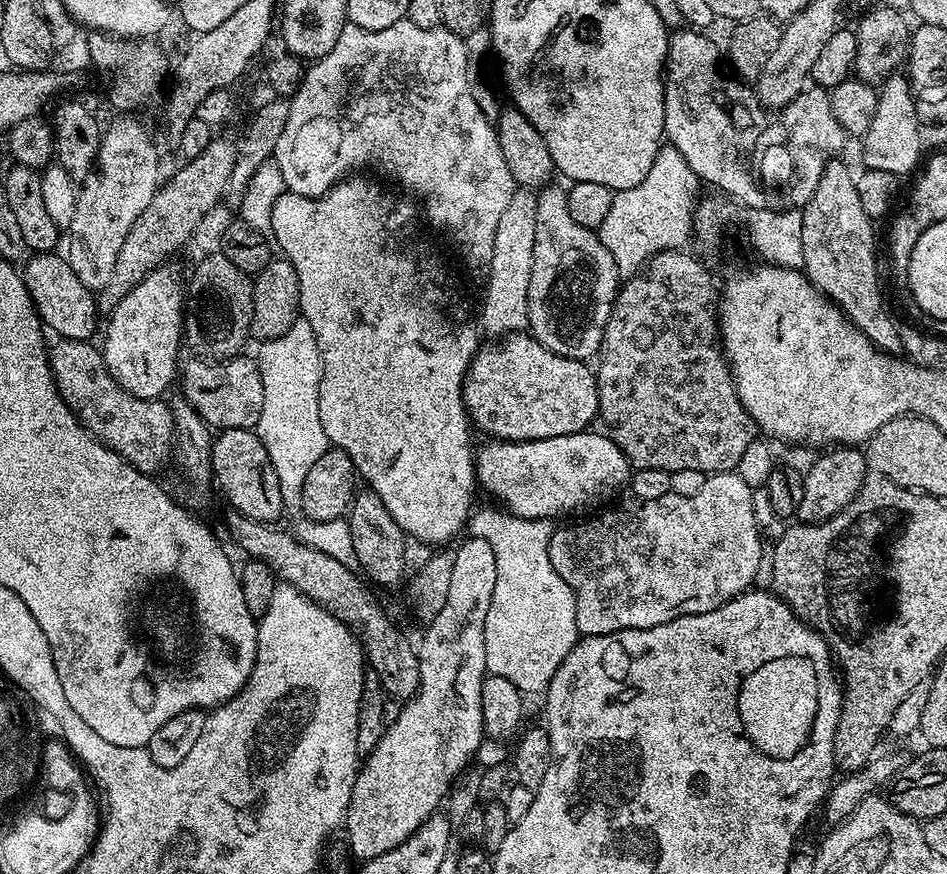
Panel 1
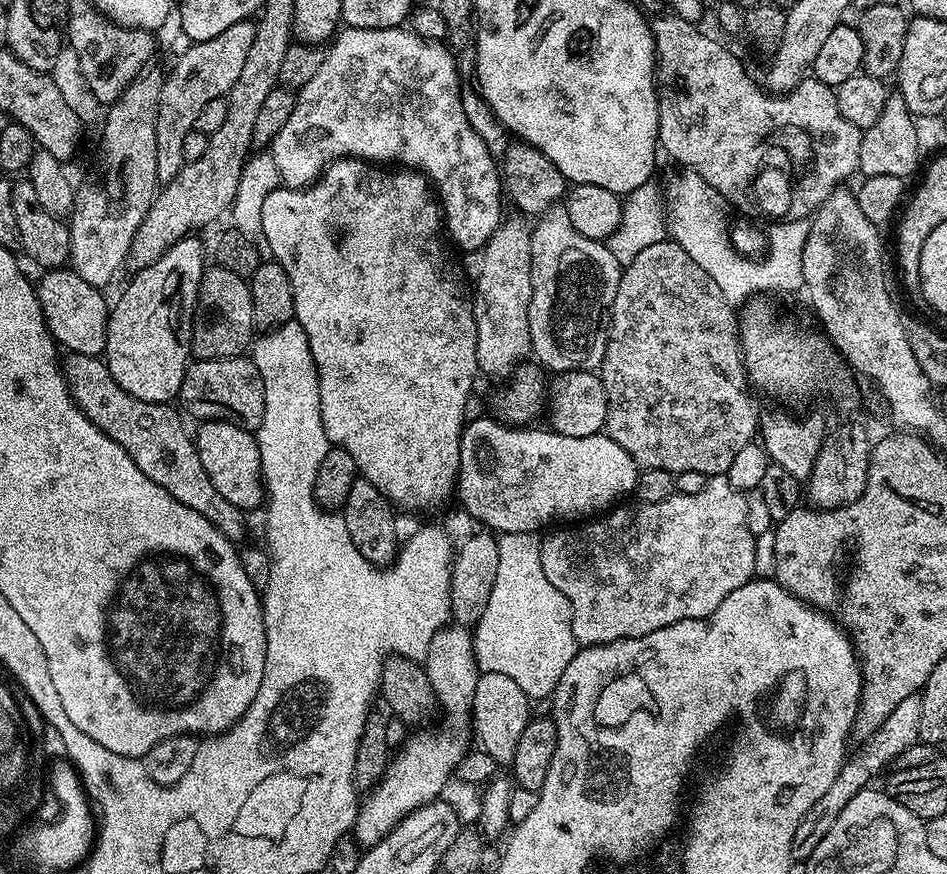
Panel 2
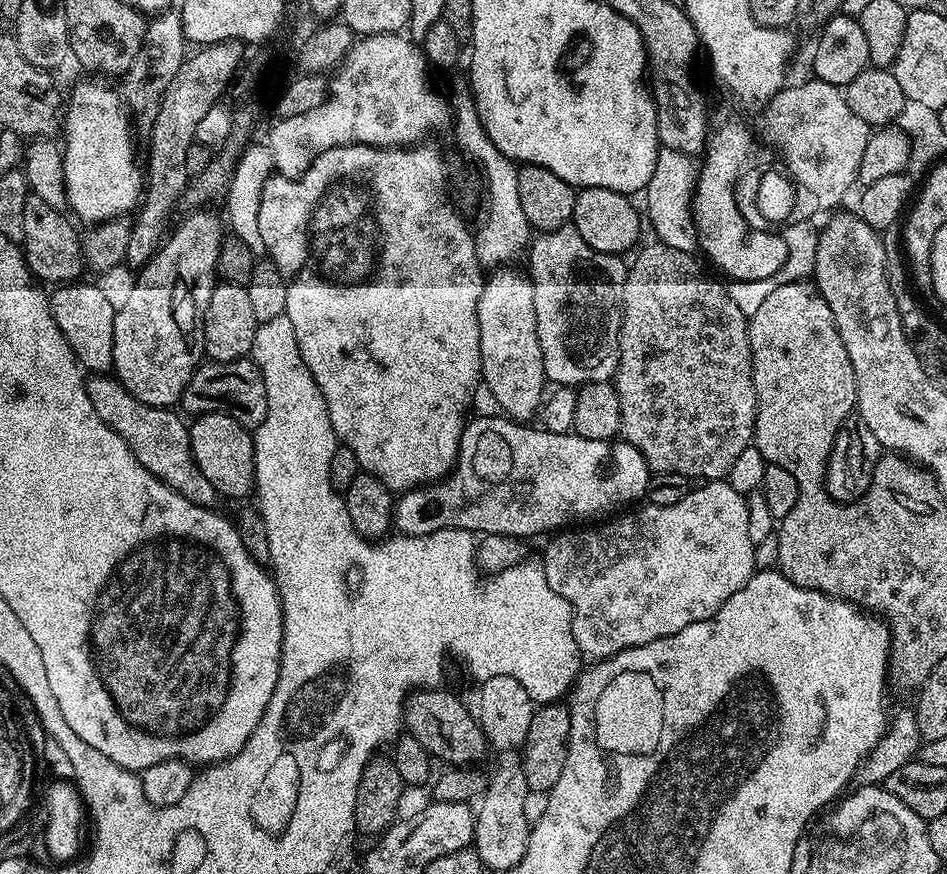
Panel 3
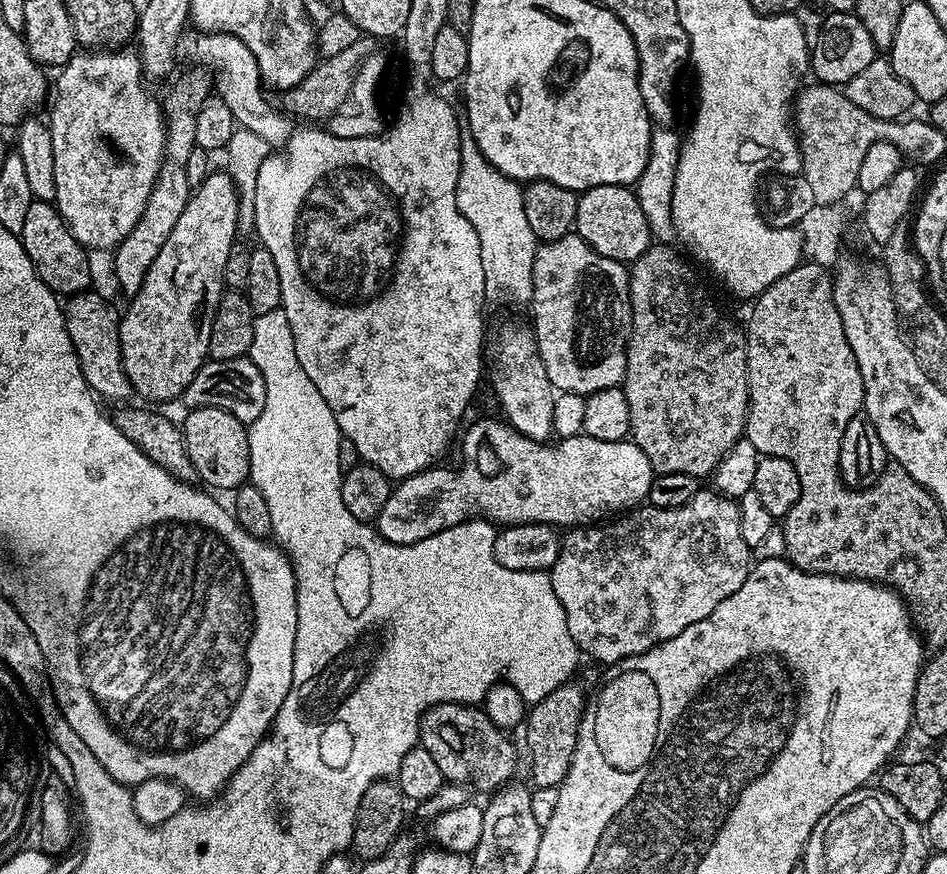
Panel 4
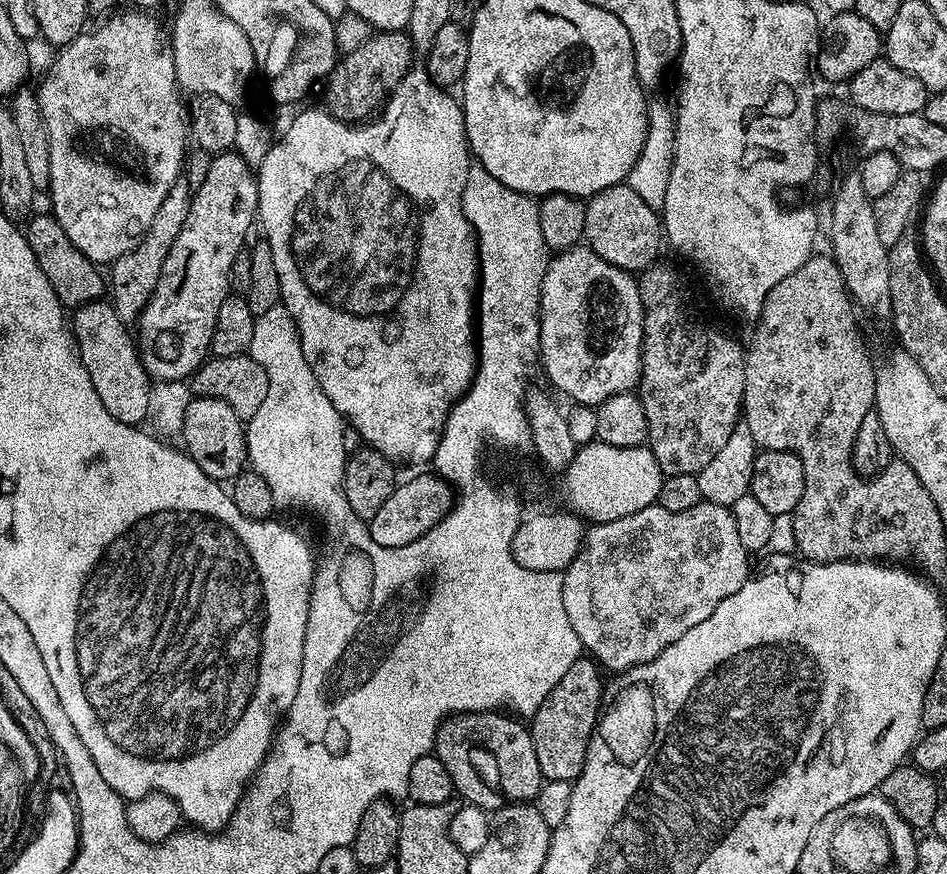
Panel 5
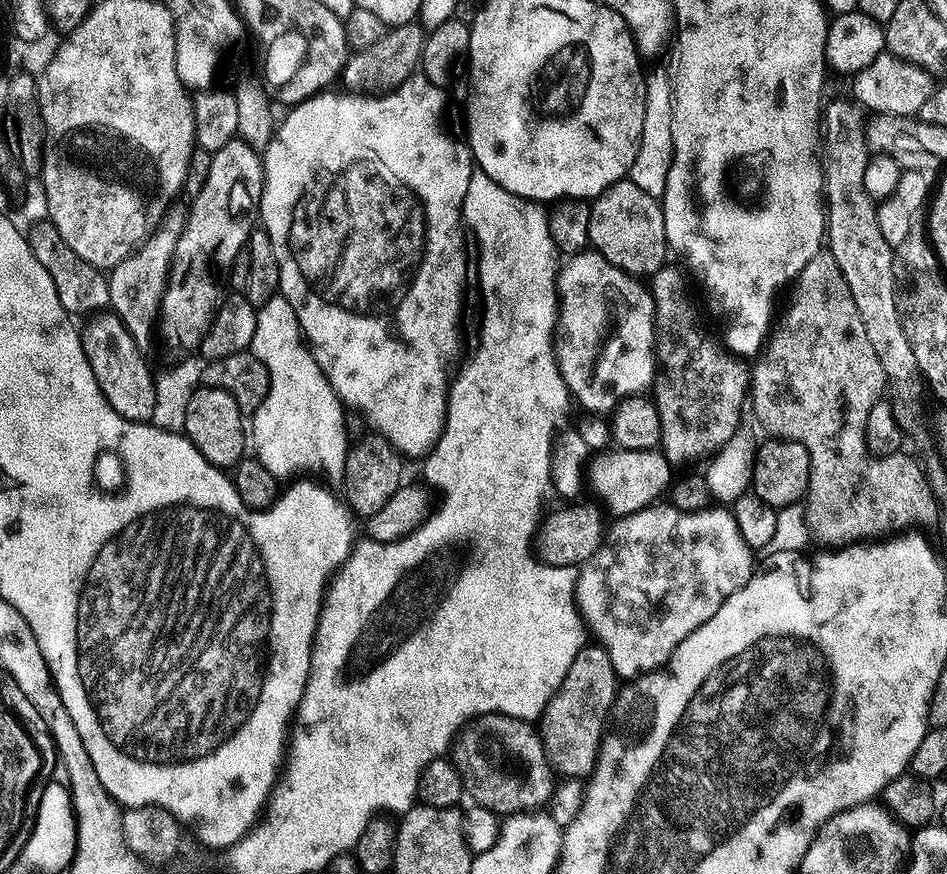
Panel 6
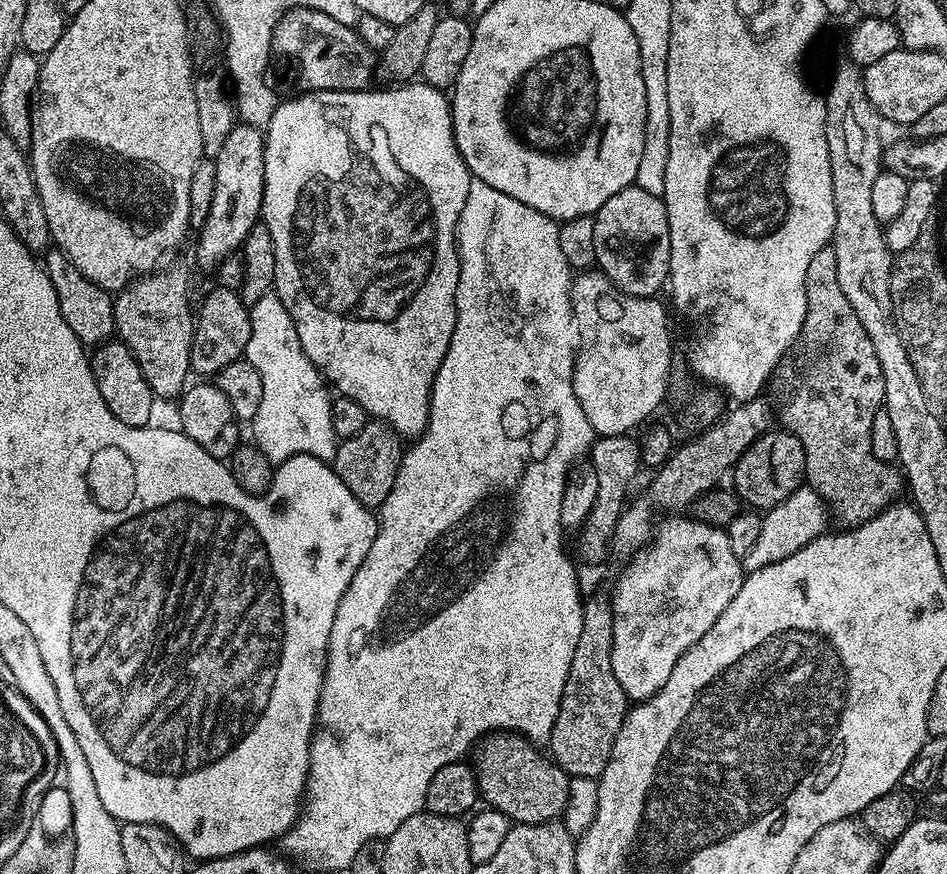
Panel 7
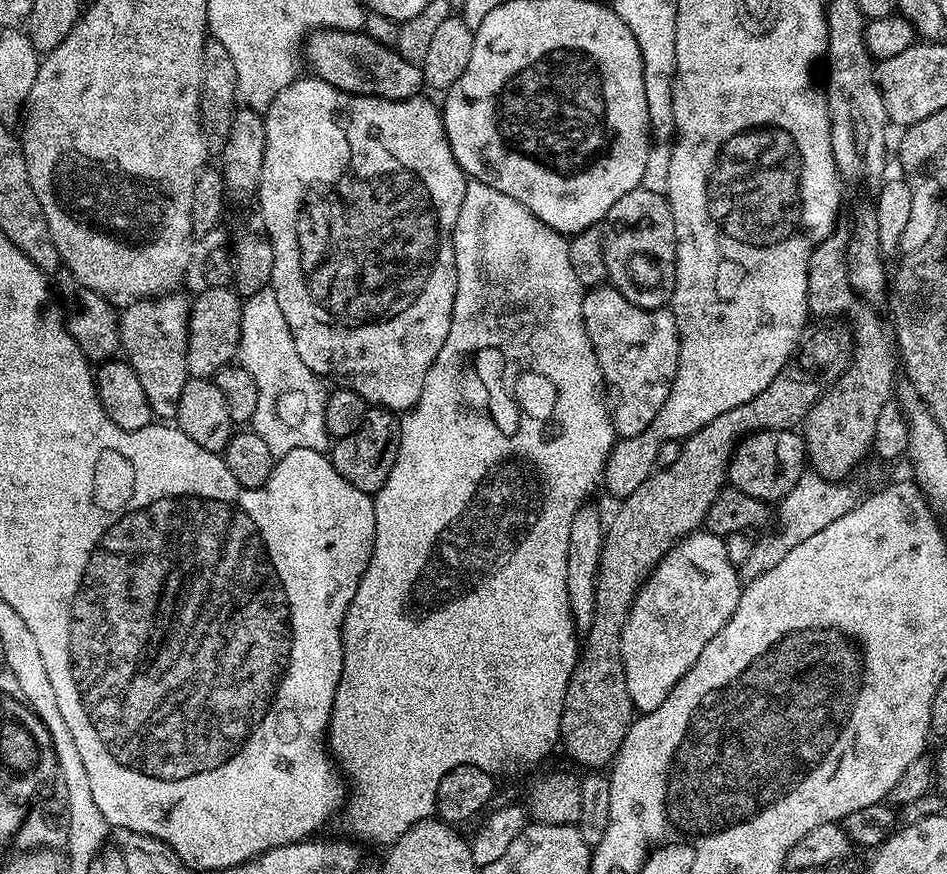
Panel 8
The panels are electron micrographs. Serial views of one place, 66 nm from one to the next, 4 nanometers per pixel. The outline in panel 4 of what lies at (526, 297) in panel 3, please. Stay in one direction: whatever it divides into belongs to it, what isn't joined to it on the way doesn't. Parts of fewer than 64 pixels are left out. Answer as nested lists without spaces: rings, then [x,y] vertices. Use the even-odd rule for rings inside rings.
[[[504,324],[496,332],[496,349],[490,356],[496,359],[496,400],[504,411],[505,421],[516,431],[538,442],[553,435],[554,389],[542,363],[535,333],[529,327],[511,328]]]

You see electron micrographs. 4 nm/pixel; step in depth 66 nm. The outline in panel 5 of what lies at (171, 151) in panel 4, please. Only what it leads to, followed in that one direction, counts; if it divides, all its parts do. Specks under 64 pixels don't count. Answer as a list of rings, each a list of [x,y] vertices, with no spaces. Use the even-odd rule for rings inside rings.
[[[184,179],[174,182],[170,194],[162,198],[162,206],[158,206],[158,214],[154,214],[154,222],[146,230],[146,234],[131,252],[122,254],[122,258],[112,261],[110,265],[110,303],[125,322],[139,321],[144,308],[150,302],[154,290],[158,286],[158,278],[162,274],[162,262],[166,262],[166,254],[170,254],[170,246],[174,246],[174,238],[178,238],[178,230],[182,230],[182,222],[186,222],[186,214],[190,210],[192,192]]]

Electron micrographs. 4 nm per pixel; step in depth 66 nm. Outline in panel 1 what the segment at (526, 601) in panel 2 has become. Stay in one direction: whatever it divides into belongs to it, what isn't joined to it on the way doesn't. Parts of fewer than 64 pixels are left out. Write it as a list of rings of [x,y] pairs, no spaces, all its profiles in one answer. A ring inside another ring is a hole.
[[[540,519],[520,524],[520,532],[524,532],[524,536],[504,536],[504,540],[516,540],[516,544],[524,544],[524,548],[520,548],[520,556],[516,556],[516,560],[512,560],[512,556],[504,556],[498,561],[504,565],[504,572],[496,572],[496,589],[484,627],[486,666],[491,675],[509,679],[524,694],[543,693],[580,636],[576,621],[576,594],[573,585],[567,584],[556,573],[558,568],[550,555],[550,548],[548,552],[548,543],[554,532],[544,532],[544,528],[540,528]]]

